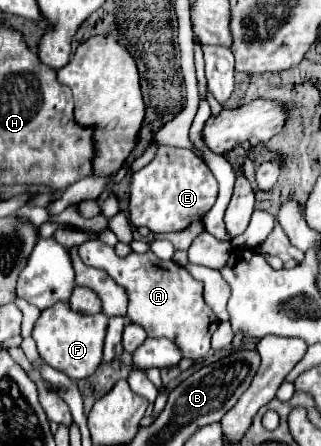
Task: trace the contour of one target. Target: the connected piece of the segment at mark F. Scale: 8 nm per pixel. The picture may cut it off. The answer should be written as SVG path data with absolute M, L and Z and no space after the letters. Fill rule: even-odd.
M58 302L58 306L52 306L50 310L42 312L42 316L34 326L32 338L36 340L40 358L76 382L92 376L100 366L106 326L108 326L108 318L102 318L102 314L96 316L78 314L70 310L68 302Z

